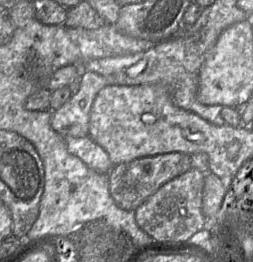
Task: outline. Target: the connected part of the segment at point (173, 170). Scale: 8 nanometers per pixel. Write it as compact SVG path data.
M167 153L121 163L114 166L108 174L110 194L120 208L135 211L161 186L190 169L191 157L184 153Z

